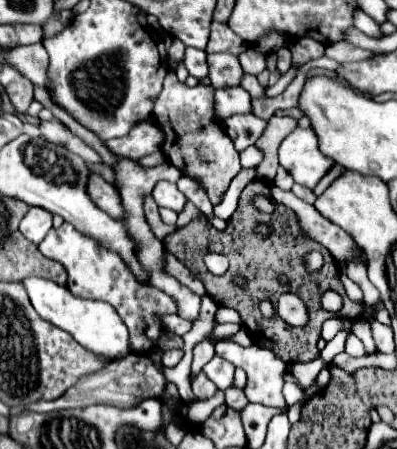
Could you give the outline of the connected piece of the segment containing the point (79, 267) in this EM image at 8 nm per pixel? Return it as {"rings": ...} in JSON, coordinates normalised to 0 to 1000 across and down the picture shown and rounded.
{"rings":[[[159,494],[149,508],[128,508],[118,517],[118,526],[108,530],[108,539],[98,543],[98,557],[118,575],[144,579],[164,592],[164,601],[174,610],[169,641],[184,655],[275,673],[300,695],[300,704],[315,713],[315,722],[325,731],[330,775],[340,784],[370,784],[395,771],[395,757],[406,744],[395,704],[421,699],[421,695],[441,699],[446,682],[406,646],[395,646],[385,637],[355,637],[355,628],[345,628],[345,619],[335,619],[335,606],[325,606],[325,597],[315,592],[315,579],[300,566],[285,566],[285,557],[280,561],[264,557],[264,548],[254,548],[249,539],[234,539],[219,521],[184,512],[184,503],[174,494]]]}

